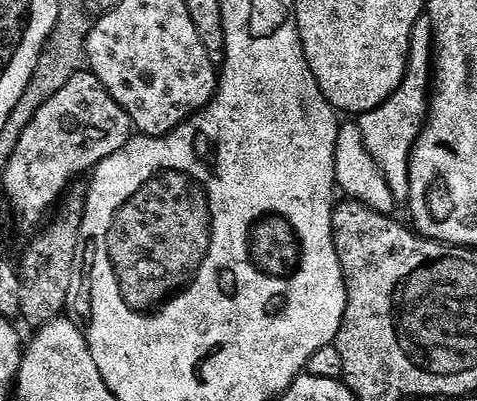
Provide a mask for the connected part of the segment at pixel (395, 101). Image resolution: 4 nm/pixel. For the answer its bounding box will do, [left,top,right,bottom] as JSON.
[356,74,427,202]

